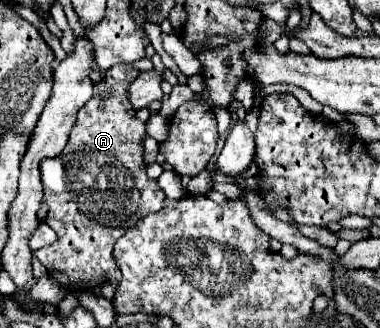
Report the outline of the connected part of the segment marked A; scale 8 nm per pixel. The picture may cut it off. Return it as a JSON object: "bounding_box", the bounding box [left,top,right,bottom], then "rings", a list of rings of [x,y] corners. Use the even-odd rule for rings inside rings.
{"bounding_box":[33,65,164,293],"rings":[[[114,65],[106,71],[102,83],[94,85],[94,97],[78,111],[76,125],[62,155],[40,163],[44,203],[48,205],[46,223],[58,233],[58,241],[33,252],[60,287],[80,293],[120,279],[114,263],[114,243],[138,219],[164,207],[164,191],[146,175],[142,159],[146,127],[136,119],[128,101],[128,87],[140,75],[128,65]],[[108,93],[108,97],[100,97]]]}

